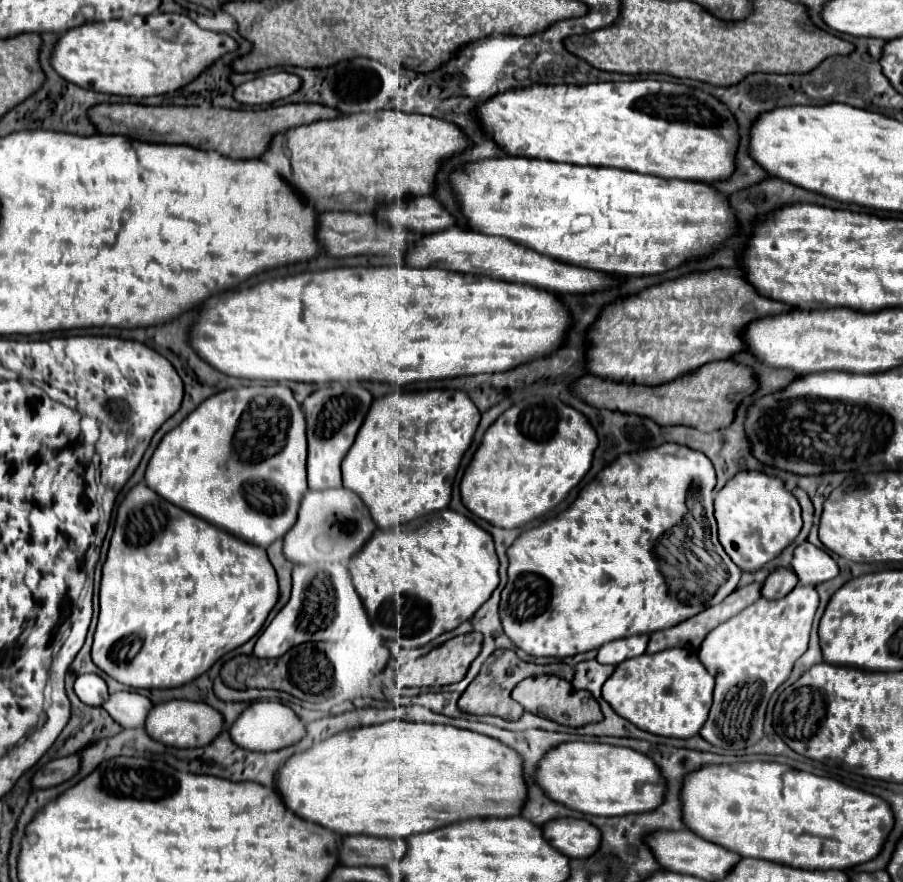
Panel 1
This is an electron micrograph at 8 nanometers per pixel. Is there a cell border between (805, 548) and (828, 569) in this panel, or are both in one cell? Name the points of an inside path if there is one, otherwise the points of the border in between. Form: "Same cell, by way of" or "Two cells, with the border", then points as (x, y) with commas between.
Same cell, by way of (814, 557)

